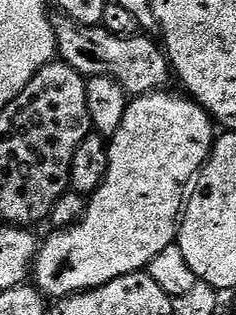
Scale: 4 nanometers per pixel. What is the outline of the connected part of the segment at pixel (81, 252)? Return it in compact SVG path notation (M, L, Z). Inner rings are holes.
M169 92L143 93L130 100L123 115L123 123L119 123L119 131L115 131L109 141L107 175L88 198L84 217L69 229L50 232L50 237L40 242L31 277L36 288L46 298L72 297L74 293L103 287L103 283L111 283L111 279L148 270L151 259L155 259L163 247L176 242L183 206L187 200L184 185L188 186L196 178L213 152L215 122L196 101L180 92Z

